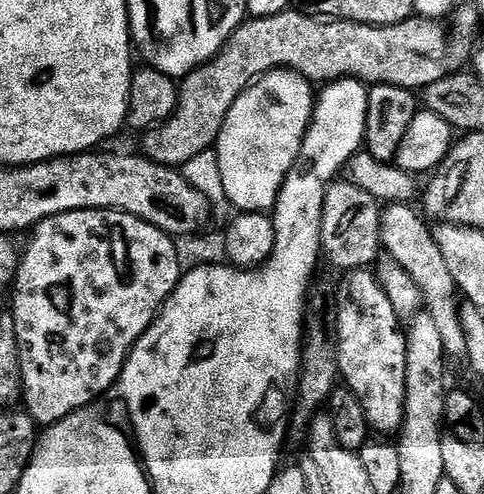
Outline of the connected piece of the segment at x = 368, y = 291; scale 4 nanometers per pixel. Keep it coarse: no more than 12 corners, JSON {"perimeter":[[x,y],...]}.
{"perimeter":[[370,270],[344,280],[340,376],[378,434],[406,417],[407,333]]}

